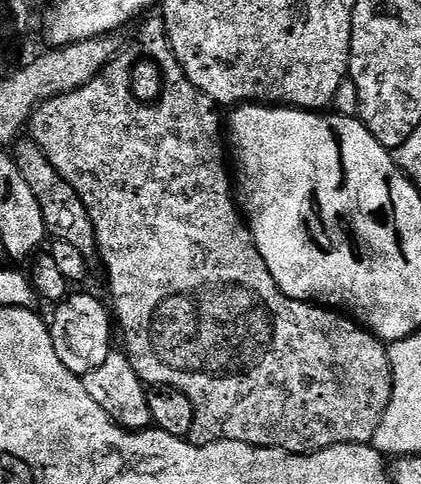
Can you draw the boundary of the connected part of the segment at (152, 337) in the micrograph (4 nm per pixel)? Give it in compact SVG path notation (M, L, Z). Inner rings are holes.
M149 16L143 22L145 25L141 27L136 42L117 53L116 58L97 77L86 83L86 87L78 87L78 91L63 93L42 103L32 114L30 122L31 138L38 143L38 147L42 147L42 151L46 151L46 157L50 159L50 163L54 163L58 175L62 175L62 179L66 179L66 183L70 183L70 187L78 191L82 203L86 203L86 211L90 211L90 219L96 232L98 257L99 260L104 260L104 265L108 268L108 293L112 296L110 309L119 332L120 329L124 332L123 352L145 386L169 385L182 391L182 395L186 395L186 399L194 403L194 427L190 434L193 445L241 441L247 445L285 449L288 453L316 453L346 442L369 444L381 425L392 394L388 345L351 316L310 301L296 301L293 297L286 296L278 283L274 283L274 275L270 275L270 267L266 267L266 259L262 259L251 228L246 224L233 197L234 181L226 164L221 110L215 101L198 91L198 87L194 87L190 79L186 79L178 59L172 53L163 16L155 16ZM136 53L146 53L150 57L148 65L156 67L158 71L160 89L152 99L142 99L138 95L132 97L130 93L128 71L130 61L136 57Z

